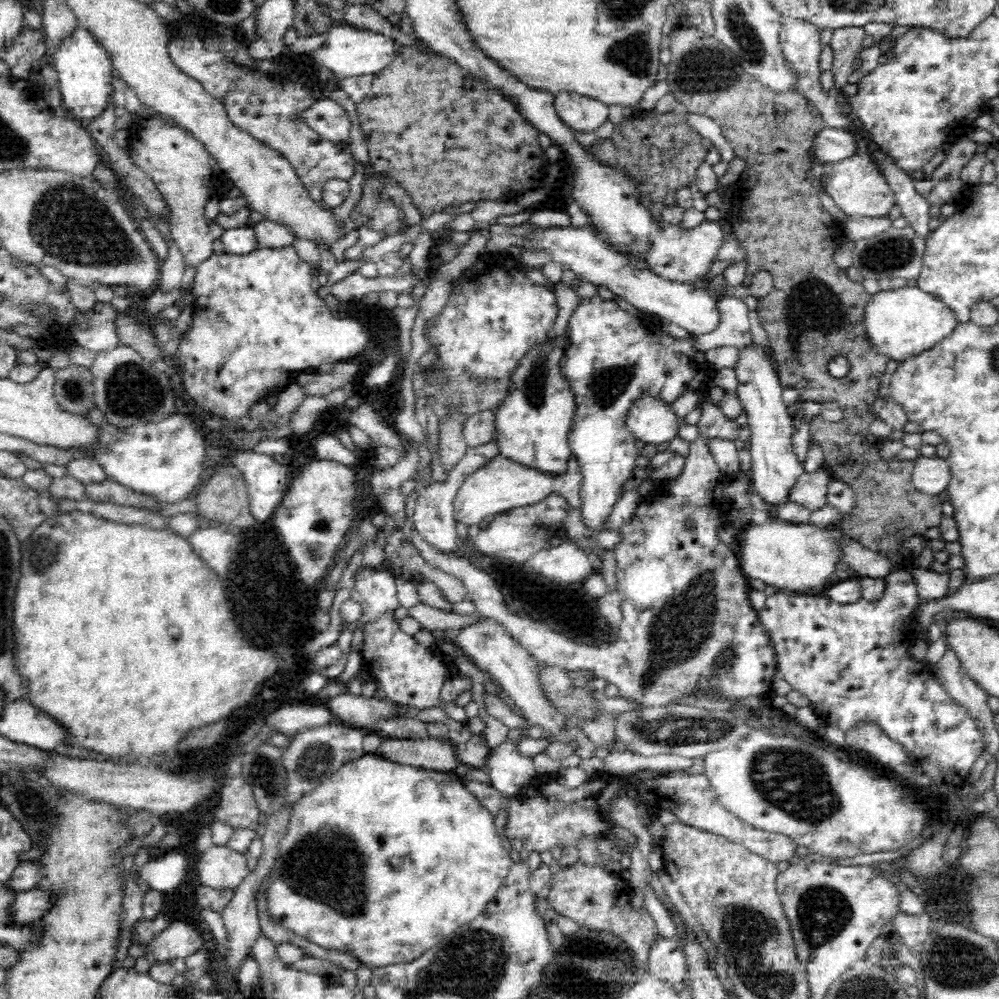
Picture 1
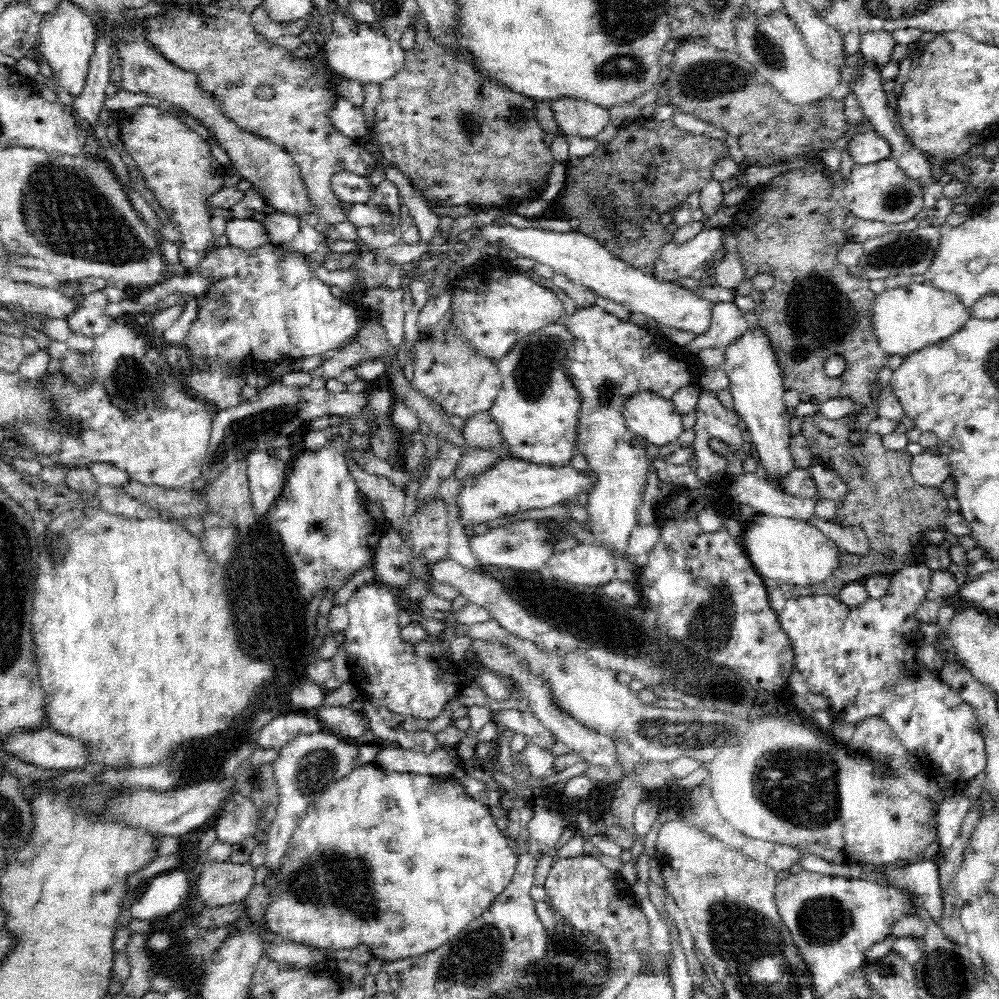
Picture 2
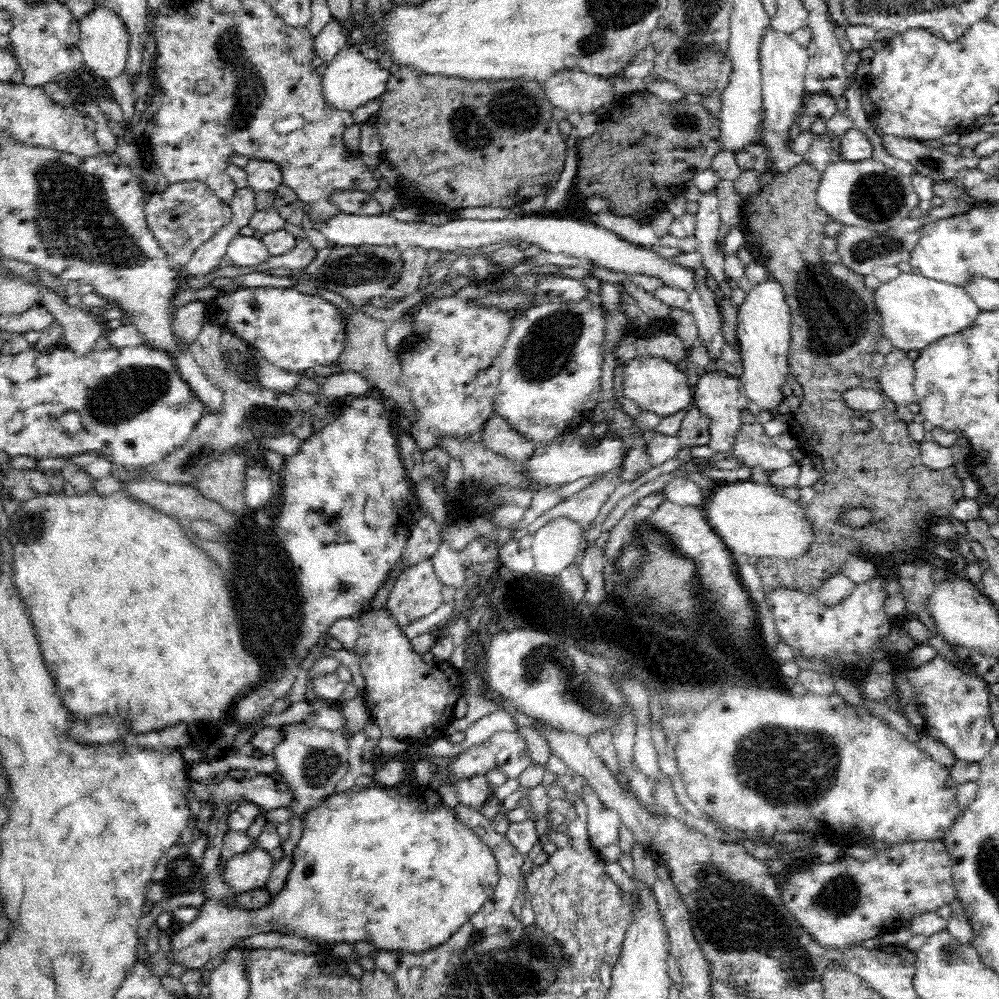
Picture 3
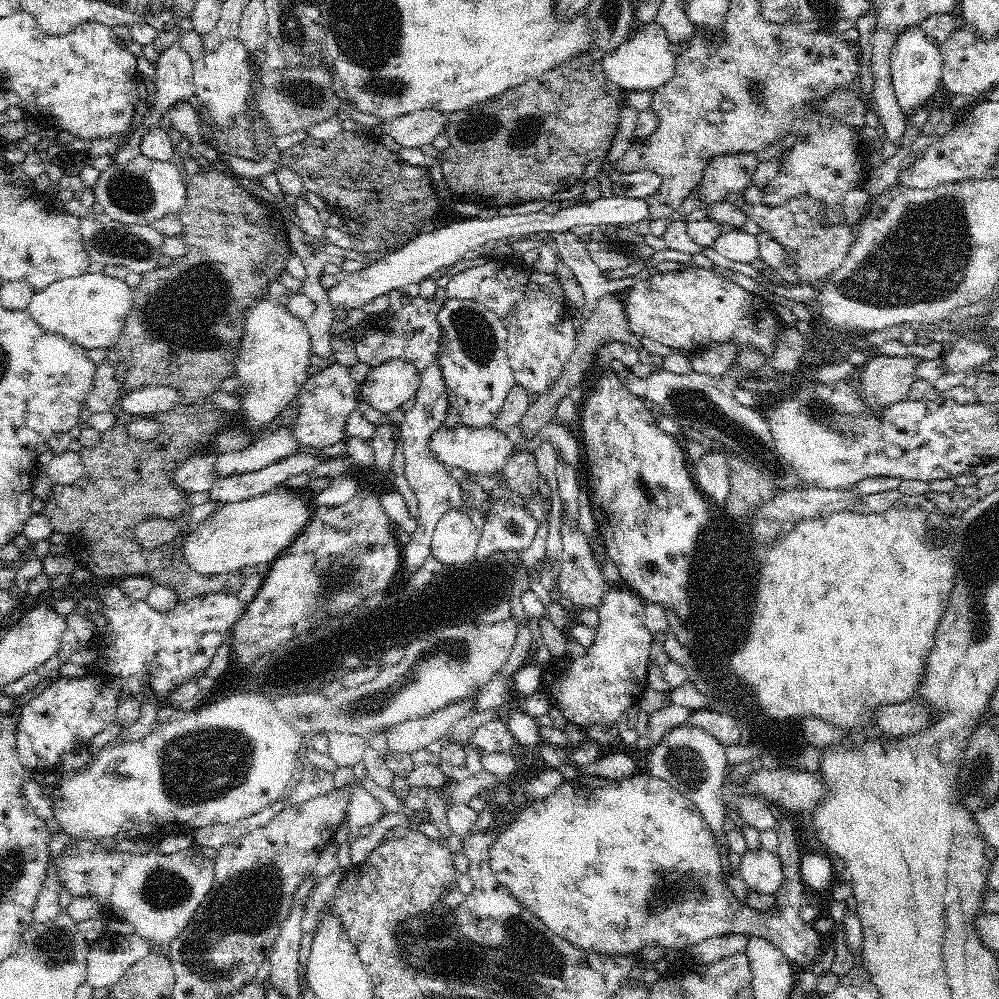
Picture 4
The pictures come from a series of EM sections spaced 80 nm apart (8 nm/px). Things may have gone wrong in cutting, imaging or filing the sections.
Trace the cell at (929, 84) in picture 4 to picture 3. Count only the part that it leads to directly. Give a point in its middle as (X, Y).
(104, 42)

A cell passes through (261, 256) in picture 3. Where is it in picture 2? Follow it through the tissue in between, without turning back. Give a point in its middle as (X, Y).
(246, 233)

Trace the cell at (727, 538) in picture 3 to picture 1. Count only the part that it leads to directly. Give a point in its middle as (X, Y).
(802, 560)

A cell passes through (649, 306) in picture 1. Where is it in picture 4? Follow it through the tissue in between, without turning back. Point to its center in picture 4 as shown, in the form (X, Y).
(431, 250)

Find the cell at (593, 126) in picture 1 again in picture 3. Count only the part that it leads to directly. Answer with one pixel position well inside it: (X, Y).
(573, 92)

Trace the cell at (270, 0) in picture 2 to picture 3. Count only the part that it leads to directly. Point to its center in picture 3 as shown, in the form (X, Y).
(294, 8)

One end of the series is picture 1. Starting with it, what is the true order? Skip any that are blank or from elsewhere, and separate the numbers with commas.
1, 2, 4, 3

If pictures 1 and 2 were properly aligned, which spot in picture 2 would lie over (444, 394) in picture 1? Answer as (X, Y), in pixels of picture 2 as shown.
(437, 386)

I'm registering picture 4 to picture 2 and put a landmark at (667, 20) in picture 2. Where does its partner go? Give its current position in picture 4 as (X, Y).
(330, 38)

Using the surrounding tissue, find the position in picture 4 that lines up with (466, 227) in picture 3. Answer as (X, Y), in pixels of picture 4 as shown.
(527, 218)

